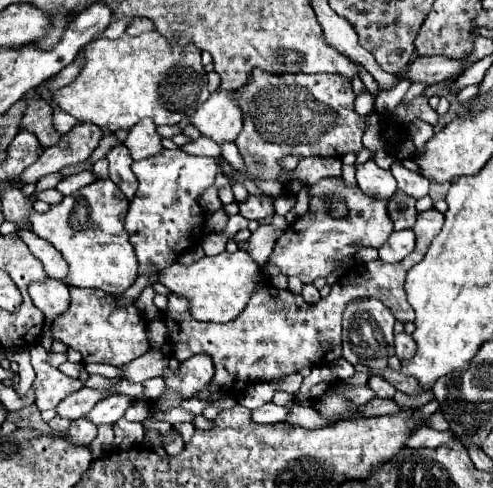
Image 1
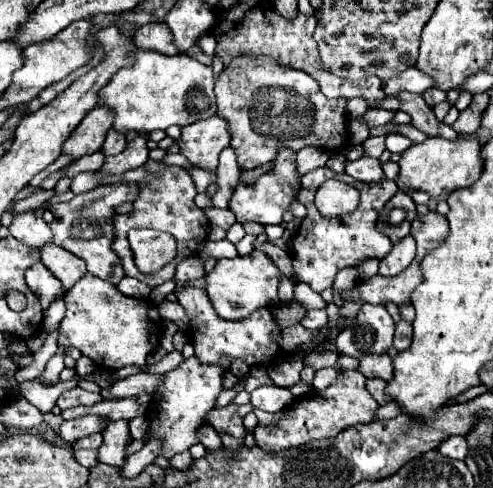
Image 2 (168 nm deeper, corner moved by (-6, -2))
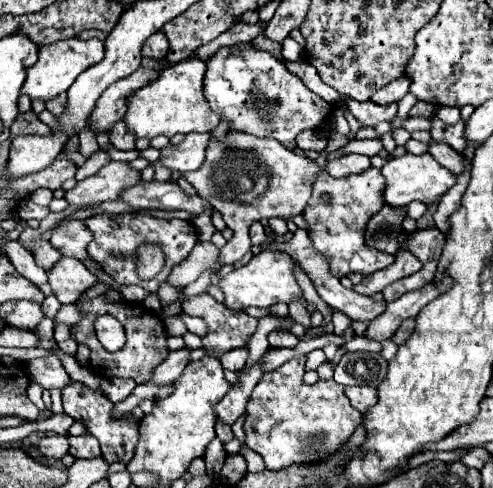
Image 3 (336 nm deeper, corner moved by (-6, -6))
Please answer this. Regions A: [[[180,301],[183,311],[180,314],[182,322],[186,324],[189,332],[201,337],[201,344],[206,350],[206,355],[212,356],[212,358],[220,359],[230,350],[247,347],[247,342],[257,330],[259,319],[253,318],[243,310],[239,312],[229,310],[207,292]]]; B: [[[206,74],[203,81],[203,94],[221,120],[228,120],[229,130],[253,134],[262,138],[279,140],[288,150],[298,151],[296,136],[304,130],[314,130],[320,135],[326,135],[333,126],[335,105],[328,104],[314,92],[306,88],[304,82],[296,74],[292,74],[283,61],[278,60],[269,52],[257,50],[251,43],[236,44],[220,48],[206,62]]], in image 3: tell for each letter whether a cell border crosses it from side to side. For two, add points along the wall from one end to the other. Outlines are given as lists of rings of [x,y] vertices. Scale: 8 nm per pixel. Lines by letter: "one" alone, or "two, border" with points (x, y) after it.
A: two, border (183, 313), (199, 317), (206, 324), (206, 332), (201, 337)
B: one

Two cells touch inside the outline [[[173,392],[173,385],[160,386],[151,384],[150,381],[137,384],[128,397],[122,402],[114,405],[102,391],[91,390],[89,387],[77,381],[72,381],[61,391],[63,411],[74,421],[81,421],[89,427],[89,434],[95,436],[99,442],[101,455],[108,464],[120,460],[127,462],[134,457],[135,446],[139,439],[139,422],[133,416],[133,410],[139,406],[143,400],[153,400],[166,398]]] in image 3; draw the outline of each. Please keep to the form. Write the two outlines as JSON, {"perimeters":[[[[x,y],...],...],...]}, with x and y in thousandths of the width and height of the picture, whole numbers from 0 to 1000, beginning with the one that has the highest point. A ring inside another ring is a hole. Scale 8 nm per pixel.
{"perimeters":[[[[146,781],[124,801],[128,842],[150,863],[164,863],[181,875],[181,889],[201,906],[205,932],[219,951],[243,943],[258,947],[272,936],[274,914],[282,900],[282,865],[270,846],[254,846],[252,855],[231,857],[231,828],[207,801],[185,799],[156,781]]],[[[304,781],[290,787],[278,787],[260,814],[247,824],[231,830],[231,857],[252,855],[254,846],[270,846],[272,836],[282,832],[290,820],[310,820],[337,816],[351,803],[351,789],[325,791],[306,787]]]]}

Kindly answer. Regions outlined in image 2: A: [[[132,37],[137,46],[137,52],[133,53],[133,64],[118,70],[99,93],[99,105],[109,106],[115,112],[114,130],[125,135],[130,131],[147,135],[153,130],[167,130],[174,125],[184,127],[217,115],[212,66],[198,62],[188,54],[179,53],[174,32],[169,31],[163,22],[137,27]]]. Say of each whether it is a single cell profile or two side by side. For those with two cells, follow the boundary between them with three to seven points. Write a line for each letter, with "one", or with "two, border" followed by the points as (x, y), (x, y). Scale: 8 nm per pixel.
A: two, border (137, 49), (148, 49), (168, 55), (178, 53)

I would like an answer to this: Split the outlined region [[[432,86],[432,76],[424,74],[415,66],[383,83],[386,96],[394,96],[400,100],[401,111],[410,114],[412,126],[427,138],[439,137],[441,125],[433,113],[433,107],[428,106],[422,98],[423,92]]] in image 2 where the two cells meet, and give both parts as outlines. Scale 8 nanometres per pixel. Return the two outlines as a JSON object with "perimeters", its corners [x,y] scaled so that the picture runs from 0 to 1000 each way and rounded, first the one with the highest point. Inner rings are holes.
{"perimeters":[[[[842,135],[828,139],[822,148],[813,148],[811,154],[777,170],[779,191],[787,199],[803,199],[811,189],[858,193],[876,176],[876,156],[860,152]]],[[[811,189],[801,201],[813,211],[813,227],[832,234],[836,258],[866,279],[866,283],[890,281],[892,248],[886,246],[878,219],[856,201],[856,193]]]]}

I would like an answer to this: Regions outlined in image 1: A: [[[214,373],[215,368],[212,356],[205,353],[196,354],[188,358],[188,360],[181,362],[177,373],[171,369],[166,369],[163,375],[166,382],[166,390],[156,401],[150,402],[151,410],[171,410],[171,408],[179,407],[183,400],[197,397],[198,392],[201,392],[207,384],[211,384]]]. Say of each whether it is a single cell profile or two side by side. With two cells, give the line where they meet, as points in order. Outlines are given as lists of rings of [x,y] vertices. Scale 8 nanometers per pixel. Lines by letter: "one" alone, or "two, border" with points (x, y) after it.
A: one

